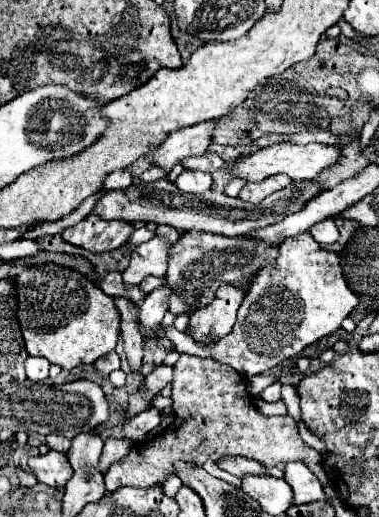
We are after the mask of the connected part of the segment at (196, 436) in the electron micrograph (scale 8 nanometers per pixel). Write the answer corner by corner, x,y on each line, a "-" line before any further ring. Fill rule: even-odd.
181,354
175,364
175,378
171,384
171,408
175,412
173,426
165,428
159,436
147,440
147,444
135,444
127,458
113,464
105,472
107,492
117,490
119,486
161,486
169,474
175,474
175,462
189,462
201,466
205,460
219,462
225,456
243,456
257,460
265,466
303,460
307,462
307,466
311,466
311,470
315,470
323,486
329,486
331,480
321,466
321,456
301,440
297,422
291,416
259,414
253,396
247,392
245,382
247,380
235,374
235,370
211,358

